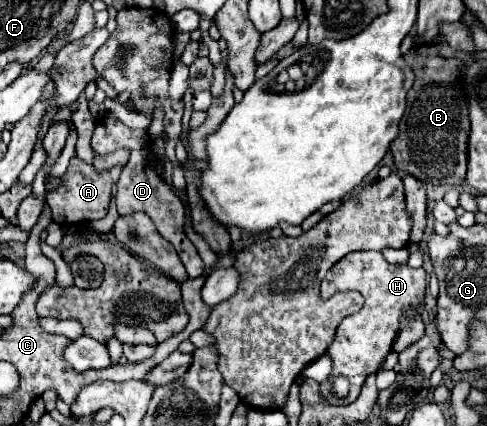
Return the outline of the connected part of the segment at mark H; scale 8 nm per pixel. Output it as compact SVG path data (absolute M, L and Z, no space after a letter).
M352 252L328 270L320 286L322 298L330 298L332 294L346 290L360 292L366 302L360 314L344 318L344 322L338 326L336 340L330 344L326 354L332 358L332 378L346 376L350 380L350 394L348 398L334 398L330 394L332 380L324 380L324 384L320 384L320 396L326 400L326 404L352 404L358 398L366 376L380 370L386 354L392 350L394 336L398 334L402 310L414 302L424 300L426 272L422 268L388 264L382 252Z

